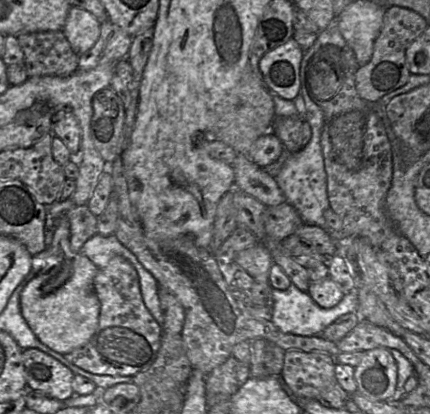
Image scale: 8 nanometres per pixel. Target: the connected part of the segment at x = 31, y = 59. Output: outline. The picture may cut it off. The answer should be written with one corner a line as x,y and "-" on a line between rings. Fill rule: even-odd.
63,30
25,33
18,36
24,53
23,64
28,78
34,76
68,76
78,70
79,55
76,54

